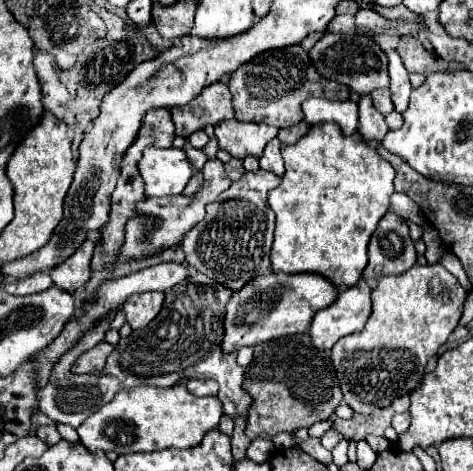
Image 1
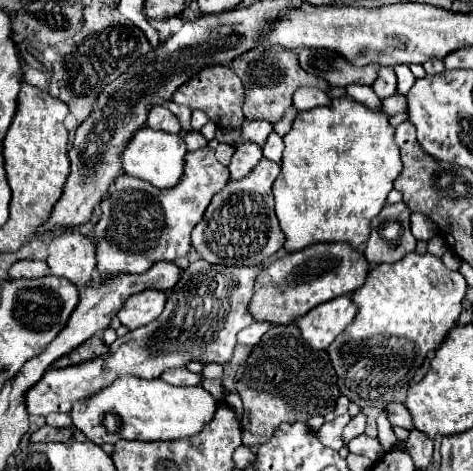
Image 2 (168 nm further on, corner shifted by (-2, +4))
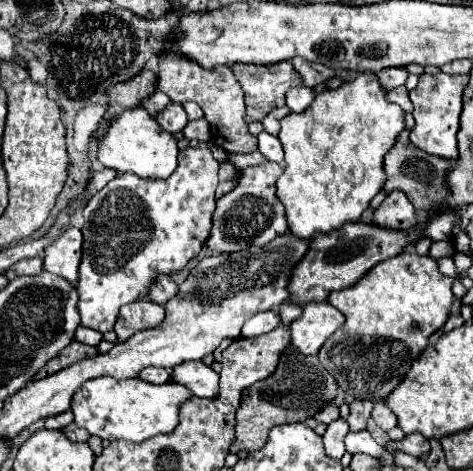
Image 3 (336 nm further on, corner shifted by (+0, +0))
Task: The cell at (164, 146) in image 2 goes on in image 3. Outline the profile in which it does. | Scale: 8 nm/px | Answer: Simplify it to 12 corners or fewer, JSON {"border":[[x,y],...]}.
{"border":[[147,109],[121,113],[97,159],[119,173],[167,179],[177,141]]}

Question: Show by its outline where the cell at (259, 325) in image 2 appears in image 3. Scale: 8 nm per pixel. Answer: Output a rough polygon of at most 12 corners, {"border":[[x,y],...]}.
{"border":[[277,311],[257,313],[245,321],[241,337],[257,337],[279,325]]}

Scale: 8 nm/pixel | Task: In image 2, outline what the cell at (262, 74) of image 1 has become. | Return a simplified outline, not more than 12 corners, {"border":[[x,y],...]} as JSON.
{"border":[[281,47],[235,57],[249,121],[277,123],[299,87],[329,85]]}

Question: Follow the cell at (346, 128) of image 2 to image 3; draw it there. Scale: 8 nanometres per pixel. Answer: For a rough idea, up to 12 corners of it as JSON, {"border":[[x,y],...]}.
{"border":[[375,75],[281,121],[289,233],[361,221],[405,129]]}

